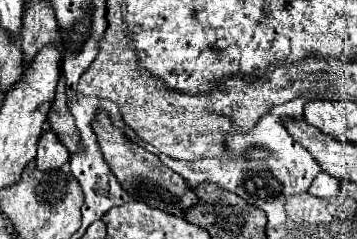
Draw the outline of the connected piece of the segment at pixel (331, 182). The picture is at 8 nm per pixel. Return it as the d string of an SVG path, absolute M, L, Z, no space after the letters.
M321 171L321 173L315 177L309 193L315 195L315 197L323 197L323 199L337 197L337 195L341 195L341 181L337 181L337 177Z

